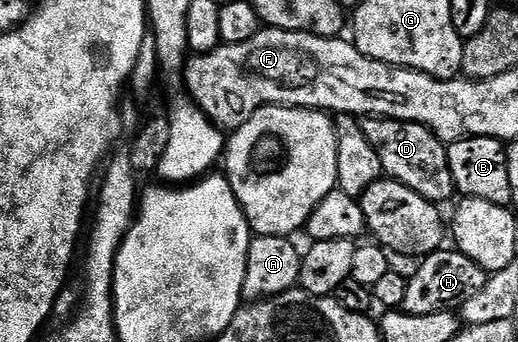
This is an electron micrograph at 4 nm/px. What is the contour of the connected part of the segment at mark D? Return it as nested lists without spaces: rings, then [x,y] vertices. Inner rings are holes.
[[[360,119],[362,133],[366,133],[366,141],[374,145],[374,153],[378,153],[378,161],[382,161],[382,172],[387,178],[406,185],[406,189],[414,189],[422,197],[437,205],[444,205],[456,186],[450,173],[448,149],[429,127],[417,123],[407,123],[397,119]]]

